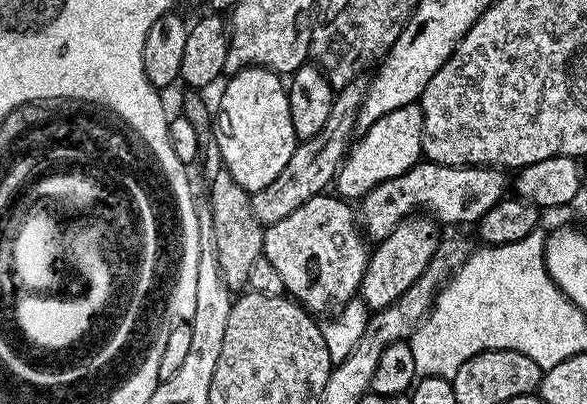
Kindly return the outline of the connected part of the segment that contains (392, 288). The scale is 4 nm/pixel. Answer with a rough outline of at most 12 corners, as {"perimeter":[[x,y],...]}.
{"perimeter":[[401,222],[372,247],[359,298],[385,310],[439,252],[438,223]]}

